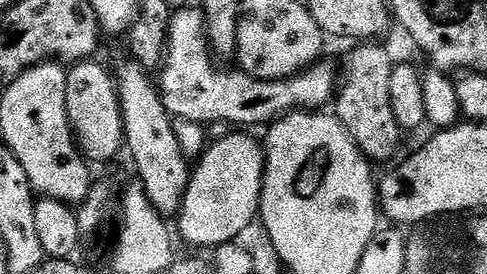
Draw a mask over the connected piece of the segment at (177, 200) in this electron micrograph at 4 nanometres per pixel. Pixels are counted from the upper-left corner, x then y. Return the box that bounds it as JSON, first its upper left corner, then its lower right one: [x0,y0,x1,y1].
[114,56,190,216]

